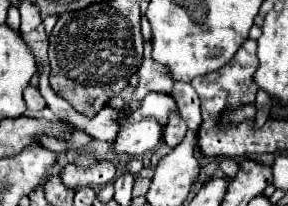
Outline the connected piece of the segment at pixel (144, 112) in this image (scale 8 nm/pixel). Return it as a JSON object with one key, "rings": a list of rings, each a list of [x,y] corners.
{"rings":[[[151,92],[151,94],[147,94],[143,98],[143,104],[135,112],[131,112],[127,116],[119,114],[119,122],[121,124],[137,124],[139,120],[145,120],[147,116],[151,116],[161,126],[161,142],[163,142],[165,140],[163,132],[165,132],[165,128],[169,124],[169,116],[171,114],[179,114],[179,106],[177,106],[175,98],[171,94]]]}

